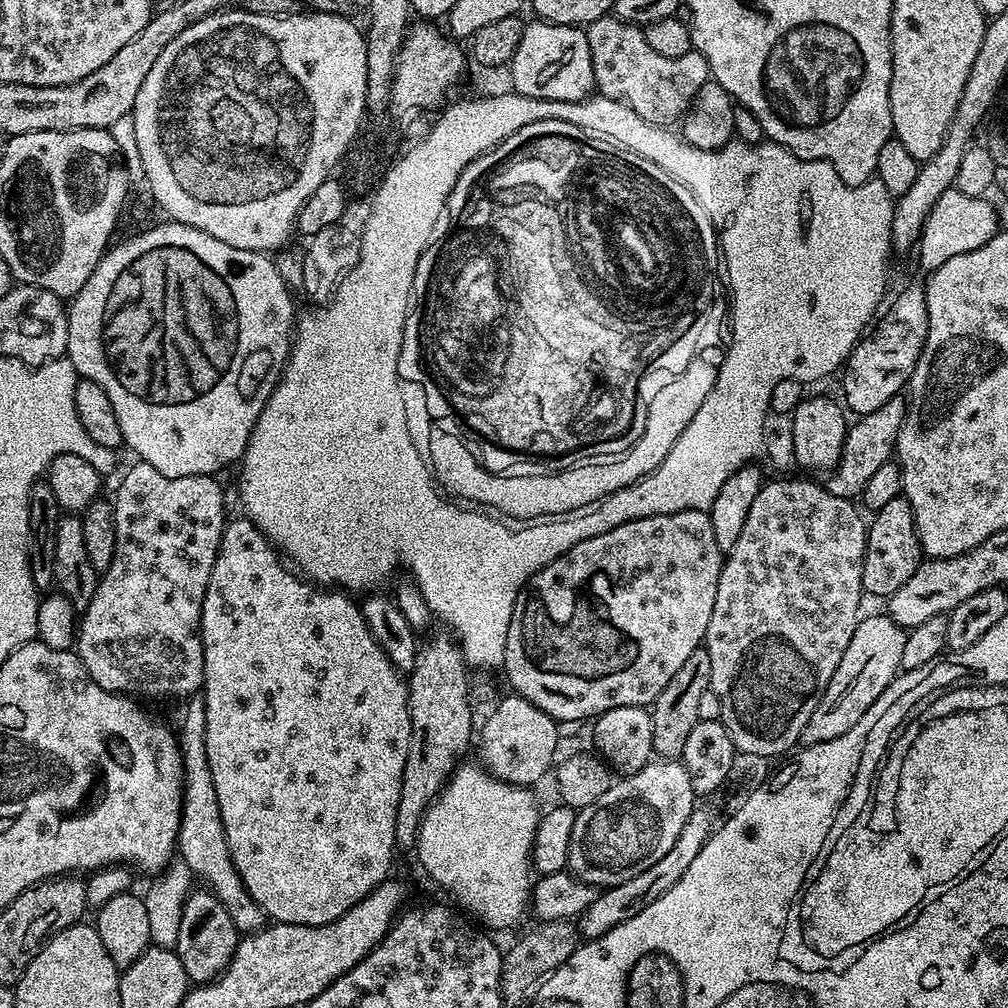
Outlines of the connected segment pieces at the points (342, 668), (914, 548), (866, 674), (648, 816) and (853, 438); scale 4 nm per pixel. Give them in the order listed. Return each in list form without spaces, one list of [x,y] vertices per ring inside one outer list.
[[[229,519],[225,523],[224,536],[220,540],[210,582],[206,586],[200,615],[200,636],[204,639],[202,695],[205,700],[205,742],[227,846],[245,890],[277,924],[322,926],[342,918],[346,910],[350,910],[389,879],[392,855],[398,849],[396,811],[400,801],[400,779],[404,773],[402,745],[407,746],[412,742],[412,719],[408,717],[405,681],[388,659],[387,652],[372,637],[361,605],[357,601],[355,604],[351,600],[353,597],[343,591],[329,590],[307,579],[299,580],[295,574],[268,537],[251,520]]]
[[[887,504],[879,509],[876,516],[870,520],[864,545],[864,564],[860,575],[860,587],[872,596],[887,598],[893,596],[907,582],[910,574],[922,563],[920,540],[916,536],[916,525],[911,511],[904,510],[901,516],[896,516],[896,504]]]
[[[887,614],[867,616],[857,623],[854,638],[850,638],[850,646],[846,646],[846,654],[842,654],[838,670],[834,670],[834,678],[830,678],[828,689],[820,695],[814,714],[810,714],[810,722],[806,722],[800,735],[801,745],[830,742],[846,734],[846,730],[850,730],[850,726],[854,726],[854,722],[874,706],[882,690],[886,690],[901,671],[905,629],[895,624]]]
[[[672,758],[653,759],[634,775],[617,779],[612,787],[606,790],[606,794],[598,798],[598,802],[590,802],[590,806],[577,811],[574,830],[568,843],[567,871],[577,880],[584,880],[600,890],[630,882],[630,878],[650,870],[650,866],[654,866],[658,858],[666,858],[666,854],[670,854],[674,842],[678,842],[682,834],[682,826],[686,826],[690,818],[693,807],[694,793],[683,763]]]
[[[899,395],[890,398],[890,402],[878,406],[878,410],[859,417],[849,427],[840,460],[835,468],[831,469],[829,476],[832,477],[826,480],[828,492],[835,496],[859,497],[865,486],[870,482],[870,478],[874,478],[878,466],[887,464],[893,459],[896,450],[896,439],[904,425],[904,417],[907,415],[908,404],[905,397]]]

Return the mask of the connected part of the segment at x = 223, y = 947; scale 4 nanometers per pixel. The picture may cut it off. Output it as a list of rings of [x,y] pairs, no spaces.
[[[192,890],[185,898],[181,914],[180,937],[176,941],[175,951],[180,953],[180,961],[193,985],[211,984],[224,973],[228,963],[236,954],[238,931],[226,906],[211,890],[197,892]]]

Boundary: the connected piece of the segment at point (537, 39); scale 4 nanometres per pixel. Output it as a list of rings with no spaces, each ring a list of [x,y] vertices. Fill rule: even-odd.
[[[542,19],[535,23],[525,23],[522,42],[512,55],[511,87],[523,96],[537,96],[540,100],[587,100],[596,88],[587,31],[575,24],[550,24]]]

